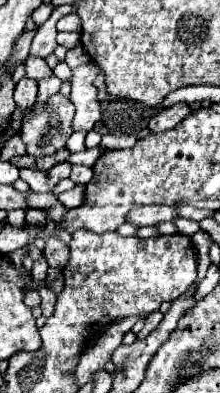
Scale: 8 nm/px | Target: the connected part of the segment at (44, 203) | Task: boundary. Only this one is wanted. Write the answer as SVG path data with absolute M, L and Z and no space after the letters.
M32 191L28 196L27 204L28 208L46 209L48 213L52 213L52 217L56 219L56 223L60 223L62 217L64 217L64 213L66 213L66 209L64 209L64 206L58 201L57 196L52 192L34 193Z

